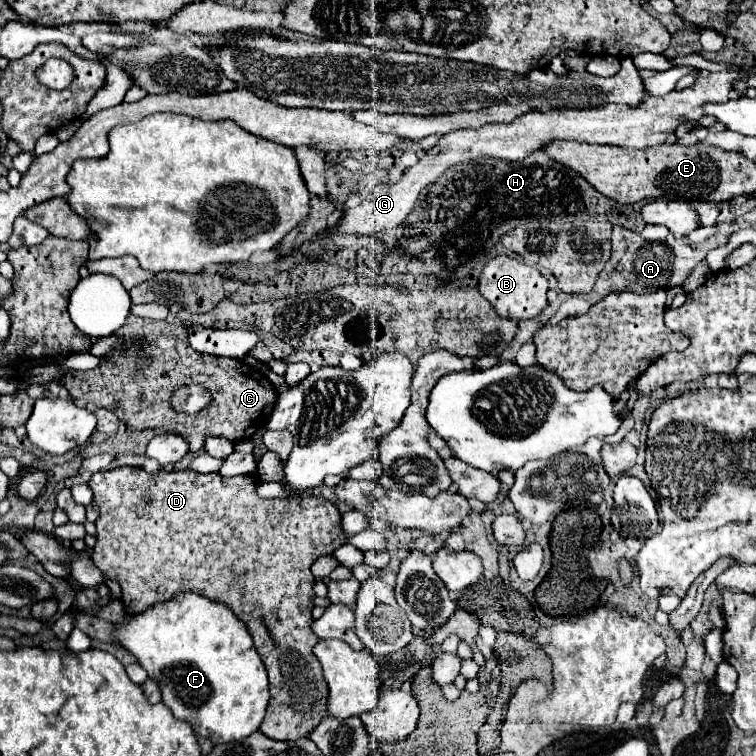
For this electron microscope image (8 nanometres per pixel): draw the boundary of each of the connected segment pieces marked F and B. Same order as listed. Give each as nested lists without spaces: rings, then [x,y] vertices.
[[[179,594],[165,604],[157,604],[147,612],[129,618],[125,626],[117,628],[115,638],[137,658],[149,678],[157,682],[163,704],[171,708],[175,718],[189,722],[197,736],[209,738],[213,744],[225,744],[243,740],[251,732],[259,730],[269,702],[267,672],[253,648],[253,640],[245,624],[235,618],[227,606],[211,602],[199,594]]]
[[[505,254],[487,262],[487,266],[483,268],[483,272],[479,276],[477,288],[479,288],[481,296],[493,304],[495,312],[501,314],[501,318],[509,318],[513,322],[519,322],[525,318],[535,318],[547,306],[547,296],[545,296],[547,278],[541,276],[539,270],[535,270],[515,258],[509,258]]]

